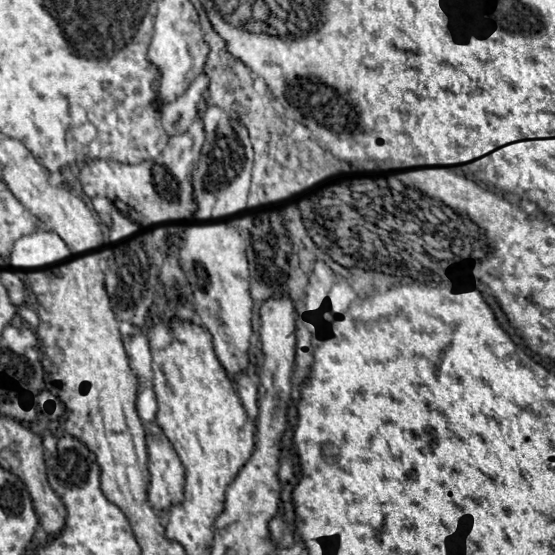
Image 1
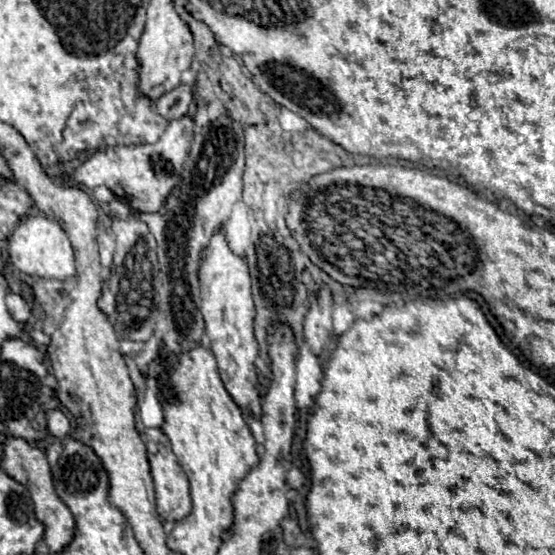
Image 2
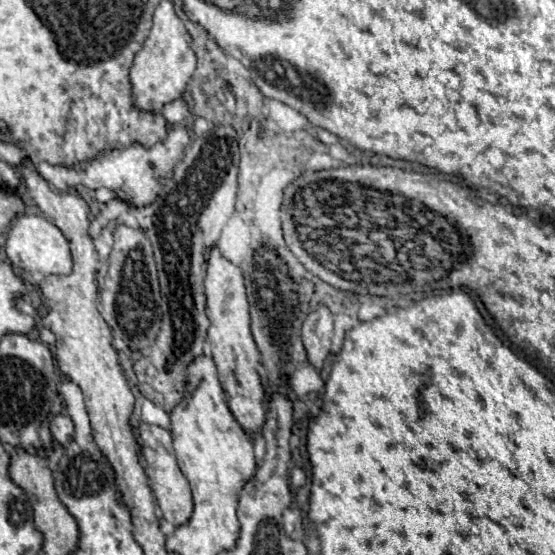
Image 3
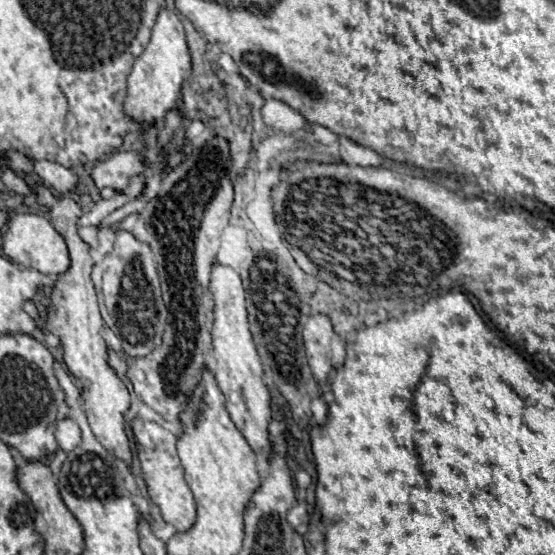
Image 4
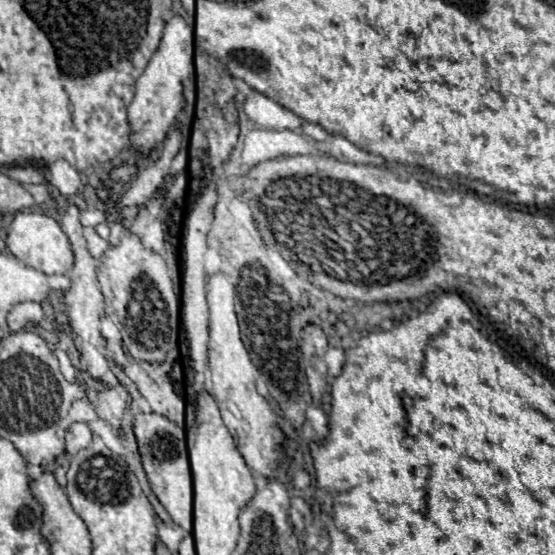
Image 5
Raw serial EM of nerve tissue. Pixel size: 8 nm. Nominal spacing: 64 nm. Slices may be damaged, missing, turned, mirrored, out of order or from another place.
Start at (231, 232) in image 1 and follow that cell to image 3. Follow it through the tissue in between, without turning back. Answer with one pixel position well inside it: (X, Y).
(235, 354)

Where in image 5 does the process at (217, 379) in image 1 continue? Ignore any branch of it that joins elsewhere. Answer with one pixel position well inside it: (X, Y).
(216, 485)

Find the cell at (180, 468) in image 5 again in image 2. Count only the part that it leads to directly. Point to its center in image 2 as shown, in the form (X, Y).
(174, 503)

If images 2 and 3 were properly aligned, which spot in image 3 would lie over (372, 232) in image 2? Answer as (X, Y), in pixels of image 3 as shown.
(373, 232)

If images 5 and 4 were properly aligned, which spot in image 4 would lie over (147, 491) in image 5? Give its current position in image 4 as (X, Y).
(139, 491)

